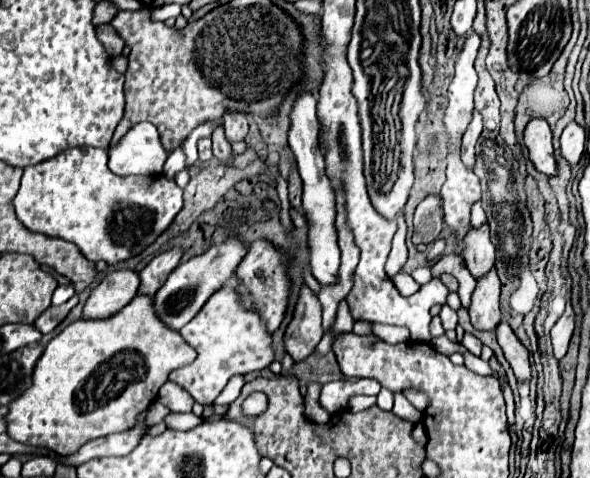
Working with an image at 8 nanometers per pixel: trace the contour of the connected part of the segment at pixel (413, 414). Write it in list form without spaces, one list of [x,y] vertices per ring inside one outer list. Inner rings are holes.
[[[401,392],[395,394],[395,408],[392,409],[392,412],[399,414],[399,418],[409,420],[409,422],[413,422],[413,424],[417,424],[417,422],[421,420],[421,412],[415,410],[415,408],[407,402],[407,398],[403,398]]]

